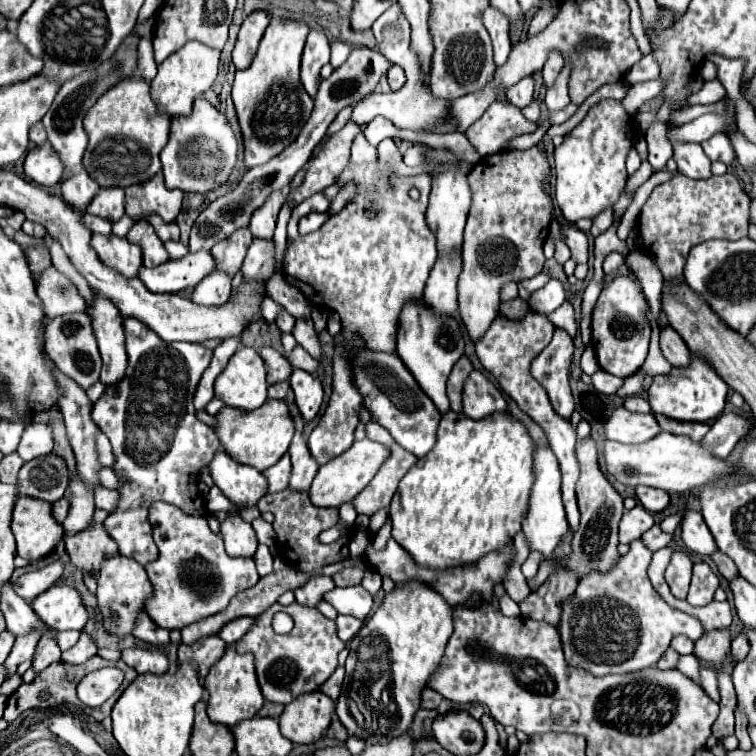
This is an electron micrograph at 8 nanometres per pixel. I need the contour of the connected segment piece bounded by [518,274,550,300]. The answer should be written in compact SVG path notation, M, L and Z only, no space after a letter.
M538 274L536 278L530 278L530 280L524 280L524 282L518 282L520 286L520 298L522 300L528 300L532 292L536 292L538 288L542 288L546 282L548 282L548 274Z

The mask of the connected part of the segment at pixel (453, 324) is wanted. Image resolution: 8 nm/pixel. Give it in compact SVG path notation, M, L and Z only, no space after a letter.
M418 302L416 306L404 306L404 310L400 312L398 356L402 358L406 368L420 382L420 388L432 398L432 402L442 414L450 410L446 398L446 380L456 360L464 354L464 344L466 342L462 334L462 322L456 316L432 314L432 310L424 306L424 302Z

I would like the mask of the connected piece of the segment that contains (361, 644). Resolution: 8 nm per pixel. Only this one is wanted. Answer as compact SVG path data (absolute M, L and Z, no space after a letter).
M404 582L404 586L394 586L348 644L350 654L346 660L346 678L336 704L336 714L348 728L348 734L360 736L368 746L386 744L404 734L412 726L414 712L420 708L420 692L438 668L452 630L452 608L440 598L440 594L436 594L436 590L422 582Z

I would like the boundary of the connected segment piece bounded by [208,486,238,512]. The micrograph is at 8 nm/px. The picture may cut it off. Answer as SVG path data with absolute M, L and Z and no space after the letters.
M212 486L210 488L210 494L208 494L208 500L212 502L212 504L208 504L208 510L210 512L220 512L220 510L224 510L224 512L228 512L232 509L237 509L238 507L235 504L232 504L216 486Z

